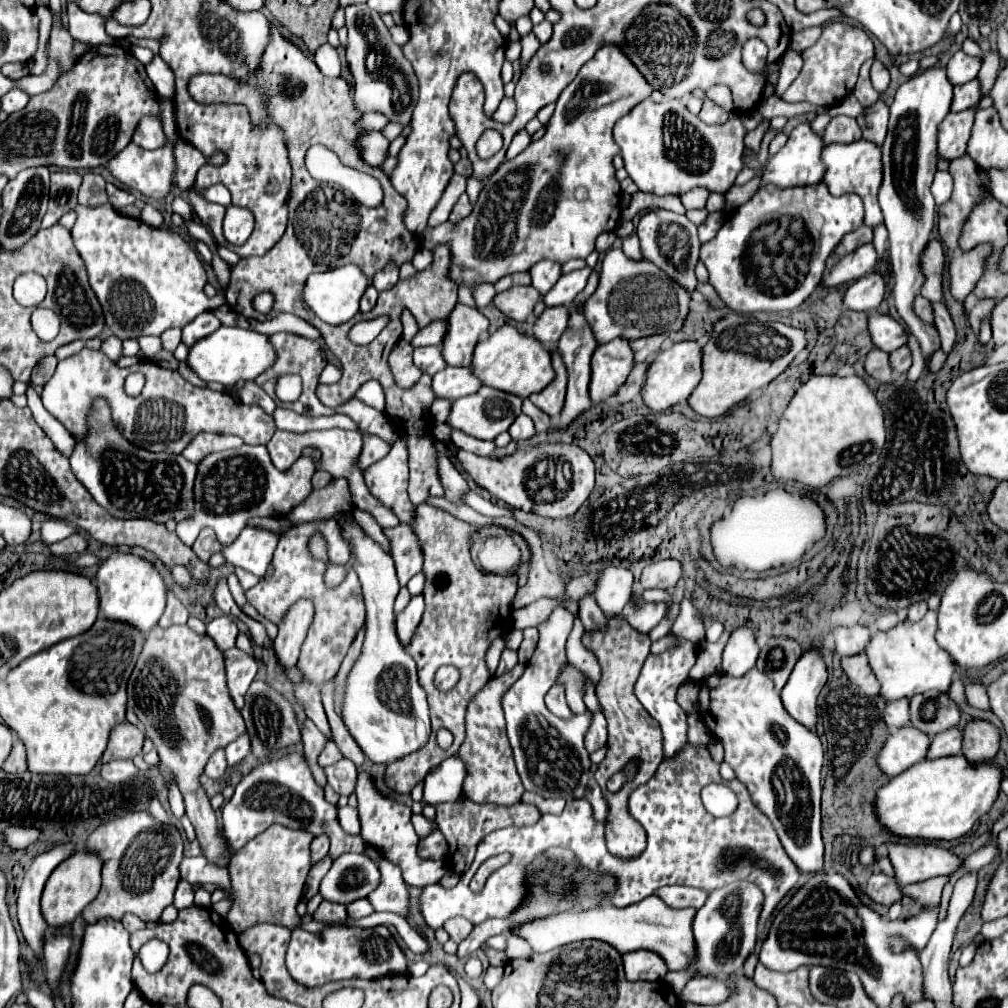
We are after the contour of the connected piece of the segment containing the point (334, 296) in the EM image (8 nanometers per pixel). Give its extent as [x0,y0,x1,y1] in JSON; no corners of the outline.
[303,265,369,325]

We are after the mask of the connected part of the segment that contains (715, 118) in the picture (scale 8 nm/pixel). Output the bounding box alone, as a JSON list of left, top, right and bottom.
[695,89,729,125]

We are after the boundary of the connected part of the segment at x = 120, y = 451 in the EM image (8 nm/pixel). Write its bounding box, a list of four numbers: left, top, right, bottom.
[71,397,197,523]

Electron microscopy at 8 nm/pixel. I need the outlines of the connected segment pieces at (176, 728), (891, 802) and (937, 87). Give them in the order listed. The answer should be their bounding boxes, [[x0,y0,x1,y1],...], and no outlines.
[[127,625,245,867],[877,755,1003,841],[879,67,953,361]]

